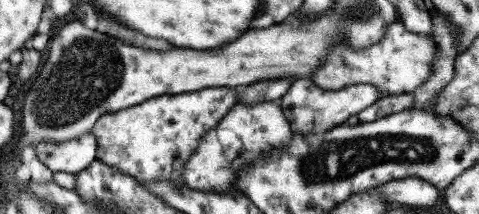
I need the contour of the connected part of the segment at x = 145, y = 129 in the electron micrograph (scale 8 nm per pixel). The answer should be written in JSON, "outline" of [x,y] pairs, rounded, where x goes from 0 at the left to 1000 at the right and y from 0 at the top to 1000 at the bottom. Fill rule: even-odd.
{"outline":[[[451,411],[319,449],[278,500],[209,542],[190,598],[200,659],[200,743],[282,832],[288,855],[342,841],[363,874],[386,879],[384,762],[422,631],[455,584],[495,481],[489,411]]]}

